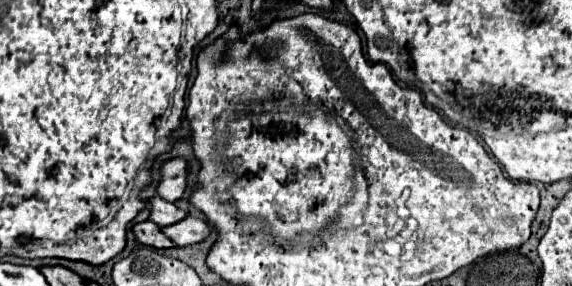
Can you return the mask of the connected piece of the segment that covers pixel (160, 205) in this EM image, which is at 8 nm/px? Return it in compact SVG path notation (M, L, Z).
M155 196L153 200L149 200L149 204L151 204L151 218L149 220L155 222L157 226L171 226L171 224L181 222L187 216L181 208L163 200L161 196Z

